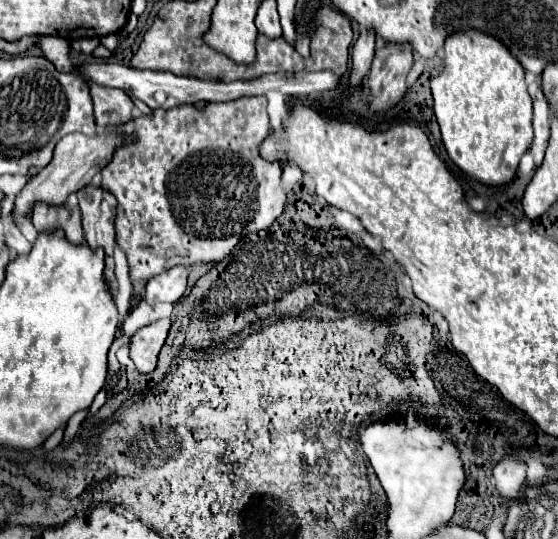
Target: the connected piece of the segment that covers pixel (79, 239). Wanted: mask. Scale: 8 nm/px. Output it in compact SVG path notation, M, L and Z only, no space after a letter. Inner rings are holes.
M35 204L33 206L33 226L37 232L55 232L63 230L65 238L71 244L83 244L83 230L81 230L81 212L79 208L69 210L67 206L47 206Z

